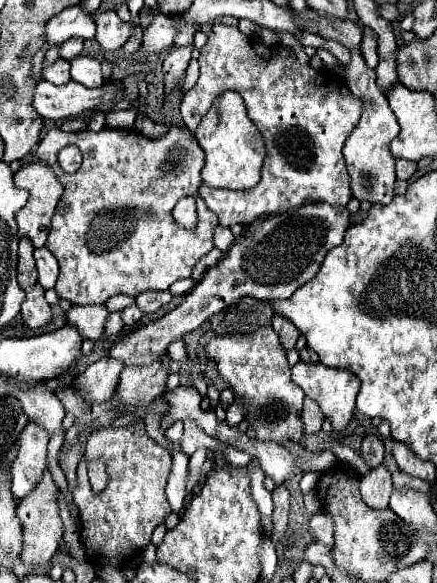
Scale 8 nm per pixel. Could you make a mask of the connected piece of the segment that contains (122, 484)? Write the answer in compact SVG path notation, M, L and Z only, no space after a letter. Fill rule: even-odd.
M144 423L136 425L136 427L106 427L106 429L100 429L100 431L94 431L90 437L88 437L88 445L86 445L86 455L84 459L78 463L78 471L76 471L76 487L72 489L72 497L74 497L74 503L80 511L80 523L82 523L82 529L80 529L80 539L86 547L86 555L88 559L92 559L94 563L100 563L100 565L120 565L126 561L126 557L132 557L132 555L138 555L146 545L150 545L150 537L152 537L152 531L164 523L164 519L172 513L168 501L166 501L166 495L164 495L164 489L166 489L166 479L168 479L168 473L170 473L170 467L172 467L172 455L168 449L156 445L146 429L144 429ZM94 457L100 457L104 459L106 463L106 471L108 471L108 485L102 493L94 493L92 487L90 487L90 481L88 481L88 475L86 475L86 467L88 467L88 461L94 459Z

